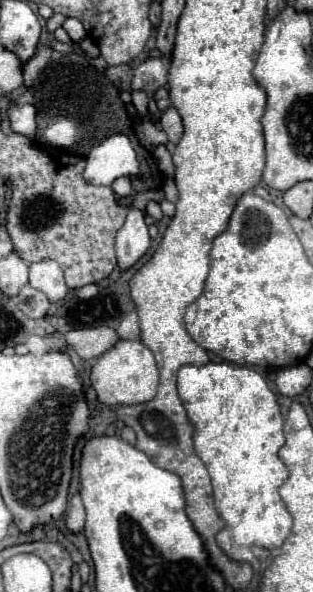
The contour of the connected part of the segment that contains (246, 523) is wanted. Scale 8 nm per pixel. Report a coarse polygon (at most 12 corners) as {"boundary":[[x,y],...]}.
{"boundary":[[184,365],[178,395],[232,543],[280,547],[284,421],[264,377]]}

